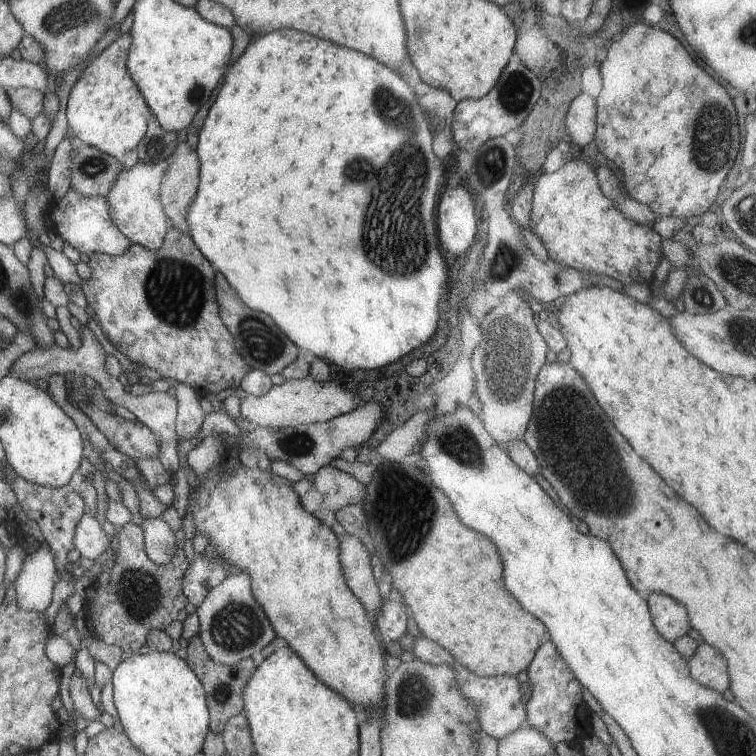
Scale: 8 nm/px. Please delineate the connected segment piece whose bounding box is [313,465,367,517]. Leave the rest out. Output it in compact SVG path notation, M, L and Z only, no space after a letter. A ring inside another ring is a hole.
M330 465L318 469L313 485L323 492L322 517L326 512L335 514L347 504L354 505L362 502L367 489L365 484Z

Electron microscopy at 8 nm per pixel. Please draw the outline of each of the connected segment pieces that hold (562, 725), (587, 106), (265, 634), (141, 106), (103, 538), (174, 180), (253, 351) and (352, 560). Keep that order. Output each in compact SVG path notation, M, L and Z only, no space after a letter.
M552 641L540 645L528 668L530 698L525 704L526 725L538 729L556 747L560 742L582 741L586 730L574 730L580 714L586 718L586 704L582 699L581 682L567 668L566 662Z
M581 92L571 102L565 123L573 142L582 147L590 143L596 130L596 100Z
M247 571L230 574L218 586L210 589L202 604L195 610L201 624L199 637L214 662L236 665L260 652L277 637L270 619L256 600Z
M122 33L92 61L75 82L67 98L69 127L78 143L98 147L122 164L126 154L144 138L152 115L147 100L127 73L127 58L132 37Z
M85 513L76 527L73 543L81 556L96 561L111 546L111 538L106 535L96 517Z
M178 142L176 150L168 158L169 167L161 184L161 201L170 226L189 234L187 212L197 193L199 181L199 158L187 142Z
M218 271L215 273L215 287L221 319L233 334L234 340L243 355L243 360L252 369L260 369L267 375L272 376L281 373L298 358L298 347L282 332L277 324L274 324L274 320L270 316L246 306L234 288L230 286L226 277Z
M345 532L344 536L340 536L339 545L346 584L358 597L367 615L375 624L383 598L378 591L377 580L372 575L371 556L364 543L355 535Z

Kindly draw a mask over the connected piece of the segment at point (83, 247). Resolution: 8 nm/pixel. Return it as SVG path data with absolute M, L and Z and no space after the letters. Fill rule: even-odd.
M69 189L58 200L54 200L52 222L56 226L58 236L80 254L121 255L131 245L128 238L118 230L114 221L111 220L106 197L102 195L84 196L74 189Z

